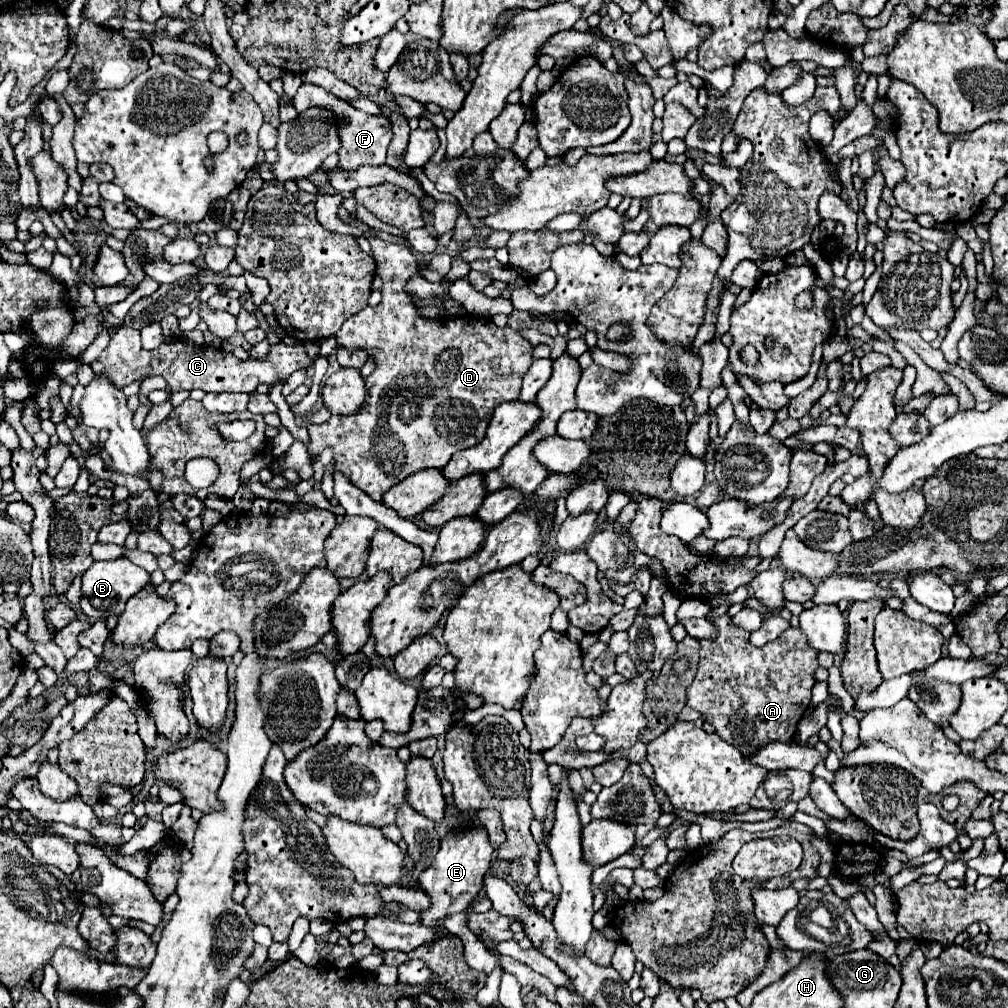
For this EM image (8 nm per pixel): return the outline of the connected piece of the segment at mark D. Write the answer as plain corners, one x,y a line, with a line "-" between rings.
354,228
354,236
364,236
374,250
376,274
384,282
382,302
376,308
364,308
362,312
350,316
334,338
342,348
364,348
376,362
376,368
366,378
368,390
362,412
358,412
358,416
332,416
326,424
320,426
310,424
308,450
319,453
322,448
331,447
334,450
336,470
342,470
370,498
380,500
382,492
386,492
406,476
424,468
442,470
456,452
476,446
484,438
494,408
502,402
518,400
522,378
532,366
534,348
520,336
520,332
512,330
510,326
498,328
488,318
422,318
410,296
404,292
406,282
412,278
412,274
416,274
416,258
412,250
394,242
380,240
372,232
360,228

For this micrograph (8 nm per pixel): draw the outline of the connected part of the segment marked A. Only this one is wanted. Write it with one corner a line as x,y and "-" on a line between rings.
712,607
706,614
706,620
716,626
718,634
716,638
700,640
698,672
694,676
694,682
686,690
686,706
700,712
702,718
716,728
716,734
724,742
738,748
746,758
770,742
792,742
796,726
810,706
810,690
814,686
812,672
818,668
818,652
806,642
806,634
800,628
788,628
774,642
756,648
748,642
750,634
732,624
730,614
715,615

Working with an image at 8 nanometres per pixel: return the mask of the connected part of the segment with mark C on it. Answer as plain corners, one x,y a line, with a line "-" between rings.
120,326
112,336
110,344
104,352
92,362
92,370
96,374
110,376
110,382
116,388
124,388
134,380
142,380
146,376
164,376
170,384
172,392
178,390
194,390
200,388
204,392
246,392
252,394
258,384
276,384
286,382
286,378
296,370
306,370
314,364
304,350
304,344
286,346
278,342
270,346
270,352
260,360
238,360
232,352
224,352
222,348
212,346
190,346
180,338
174,338
170,344
160,344
156,350
148,352
140,346
140,332
130,326

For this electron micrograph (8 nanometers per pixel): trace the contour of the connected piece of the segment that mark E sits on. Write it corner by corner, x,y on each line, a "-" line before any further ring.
480,824
468,826
466,830
462,830
458,834
446,834
442,838
440,850
434,856
432,864
426,868
426,872
422,872
418,876
418,880
422,884
422,892
432,900
430,910
422,912
422,924
426,924
434,930
440,930
442,918
468,910
470,902
474,902
474,896
482,888
484,874
488,872
490,862
492,862
492,852
494,852
494,846
488,840
486,828
482,828

